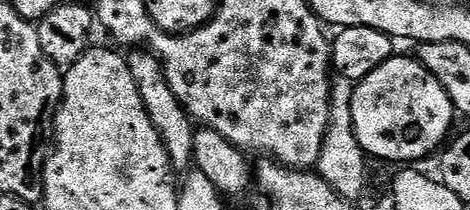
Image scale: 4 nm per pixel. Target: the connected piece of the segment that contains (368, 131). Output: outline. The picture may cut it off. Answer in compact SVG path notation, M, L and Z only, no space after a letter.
M401 53L395 54L384 61L384 65L372 69L368 77L357 80L354 88L352 125L371 160L402 163L398 165L417 164L414 163L417 159L428 158L447 142L454 119L454 103L448 93L444 93L440 81L436 81L436 77L432 77L432 73L428 73L428 69L414 57L405 59Z

